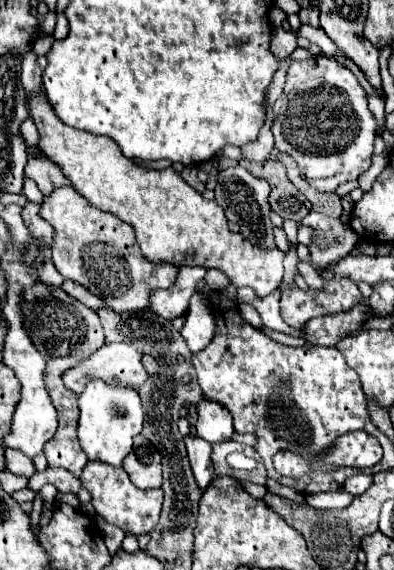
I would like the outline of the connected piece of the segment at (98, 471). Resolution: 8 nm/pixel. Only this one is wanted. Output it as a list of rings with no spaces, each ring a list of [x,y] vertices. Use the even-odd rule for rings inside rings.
[[[90,460],[80,476],[82,486],[92,494],[92,506],[96,508],[98,516],[102,516],[106,522],[122,528],[126,534],[148,534],[158,518],[162,508],[162,490],[140,490],[136,488],[130,478],[126,476],[124,468],[110,468],[110,464],[98,464],[98,460]]]

